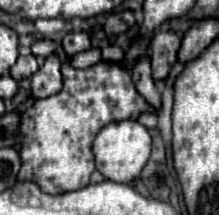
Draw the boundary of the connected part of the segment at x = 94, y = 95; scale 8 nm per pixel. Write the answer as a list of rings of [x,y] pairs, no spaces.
[[[70,62],[62,64],[62,90],[54,96],[48,96],[44,100],[34,100],[34,104],[22,114],[22,168],[18,172],[20,182],[36,182],[44,192],[70,192],[84,188],[90,184],[90,174],[94,172],[94,154],[92,154],[92,142],[100,128],[114,120],[138,120],[142,112],[158,112],[154,106],[150,106],[134,86],[128,86],[128,70],[116,62],[98,62],[96,66],[76,70],[70,66]]]

